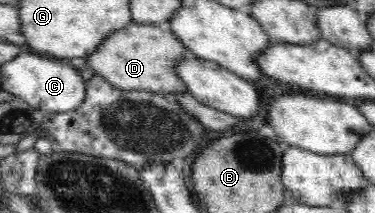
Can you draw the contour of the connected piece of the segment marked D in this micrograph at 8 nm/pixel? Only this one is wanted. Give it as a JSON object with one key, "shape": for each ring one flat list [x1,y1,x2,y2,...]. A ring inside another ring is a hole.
{"shape":[[133,21,108,35,98,49,92,55,88,55,87,66,116,88,172,95,186,91,185,84,176,74,176,63,188,57,193,57,193,53,174,35,168,21,160,24]]}

